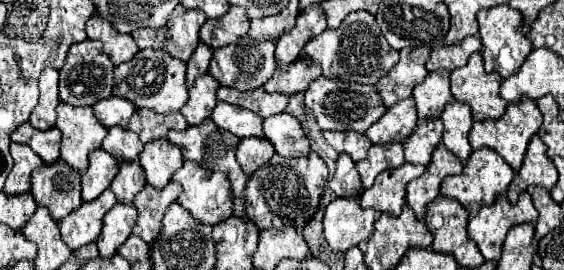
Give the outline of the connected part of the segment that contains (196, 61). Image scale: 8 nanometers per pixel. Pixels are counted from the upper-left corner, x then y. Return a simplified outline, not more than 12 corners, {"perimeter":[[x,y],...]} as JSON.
{"perimeter":[[200,43],[188,59],[186,85],[208,71],[212,47]]}

